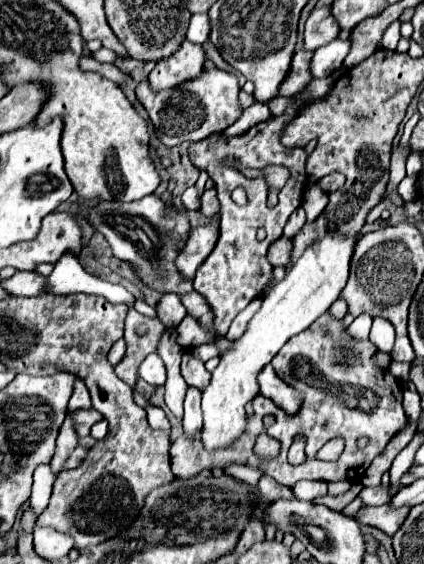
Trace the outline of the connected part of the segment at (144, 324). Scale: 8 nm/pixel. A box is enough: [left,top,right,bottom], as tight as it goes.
[114,308,163,388]

